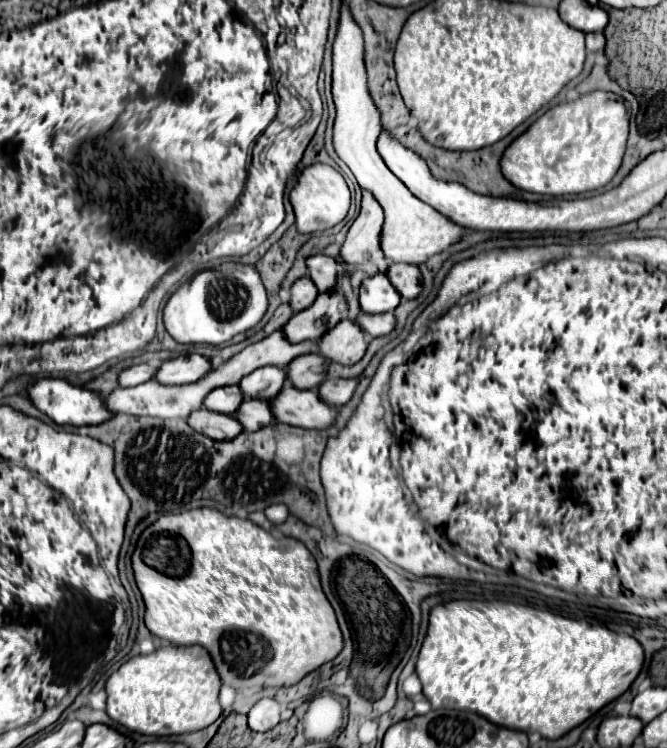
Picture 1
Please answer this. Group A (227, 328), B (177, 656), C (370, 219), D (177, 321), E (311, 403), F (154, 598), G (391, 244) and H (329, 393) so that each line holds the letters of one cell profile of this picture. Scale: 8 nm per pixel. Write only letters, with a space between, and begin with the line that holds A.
A D
B
C
E
F
G
H

